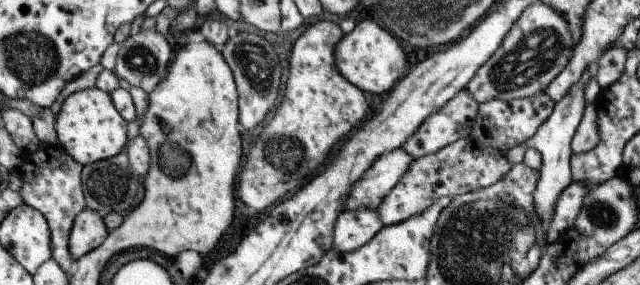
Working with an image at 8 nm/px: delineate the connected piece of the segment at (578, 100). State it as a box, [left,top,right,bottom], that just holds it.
[504,67,594,226]

